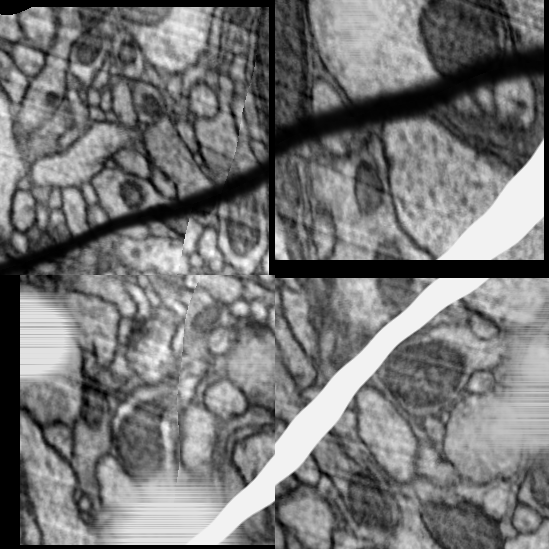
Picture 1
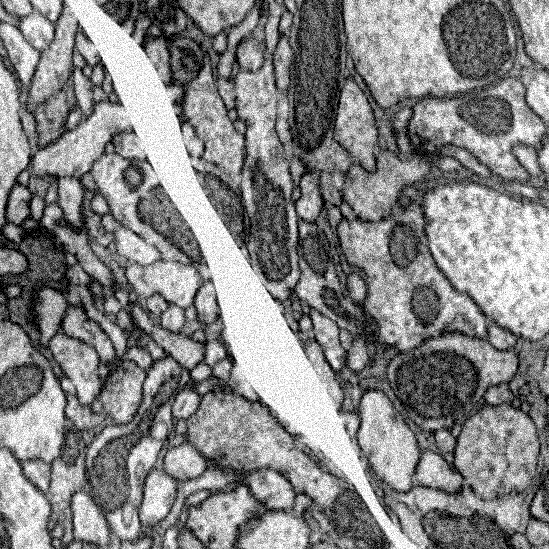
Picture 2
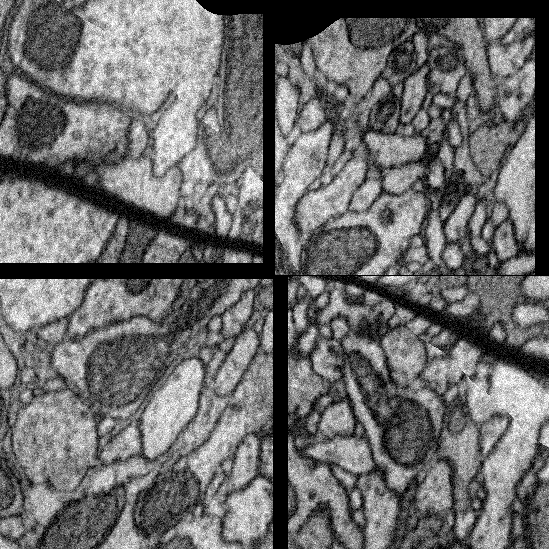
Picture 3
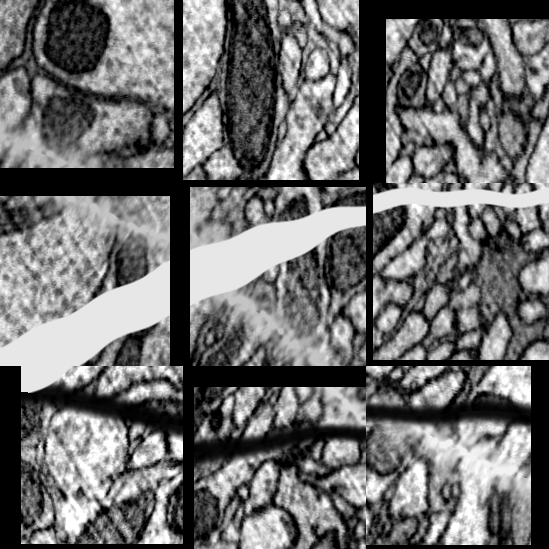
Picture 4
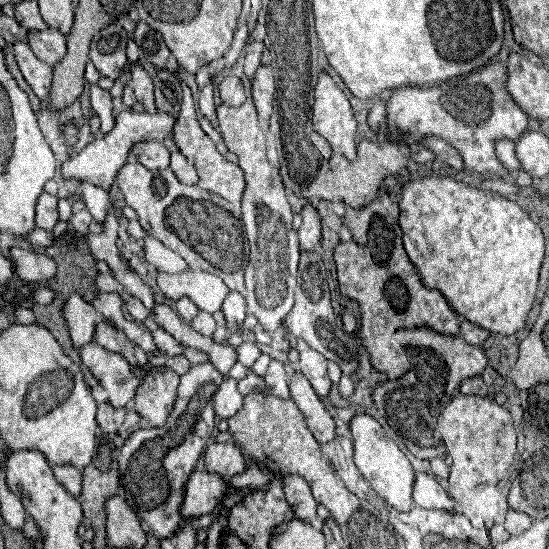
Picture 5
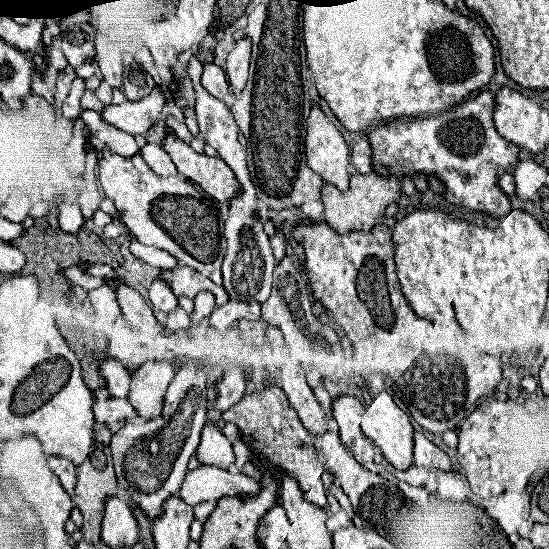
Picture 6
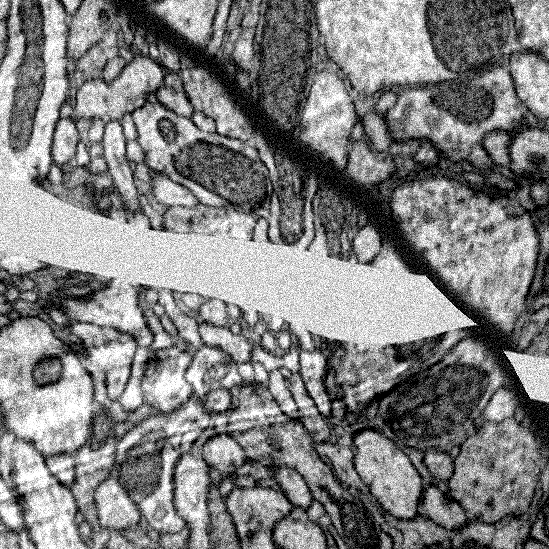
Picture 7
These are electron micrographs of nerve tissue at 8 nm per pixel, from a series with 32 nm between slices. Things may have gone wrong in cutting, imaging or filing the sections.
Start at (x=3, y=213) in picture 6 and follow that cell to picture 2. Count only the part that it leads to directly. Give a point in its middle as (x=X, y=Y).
(x=19, y=200)

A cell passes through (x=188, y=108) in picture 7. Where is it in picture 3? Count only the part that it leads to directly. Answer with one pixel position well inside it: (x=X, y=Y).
(x=396, y=181)

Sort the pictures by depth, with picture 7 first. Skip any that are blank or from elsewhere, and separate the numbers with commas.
7, 1, 2, 5, 4, 3, 6

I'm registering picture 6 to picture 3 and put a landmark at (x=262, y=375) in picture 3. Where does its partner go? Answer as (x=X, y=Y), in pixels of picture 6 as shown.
(x=276, y=409)

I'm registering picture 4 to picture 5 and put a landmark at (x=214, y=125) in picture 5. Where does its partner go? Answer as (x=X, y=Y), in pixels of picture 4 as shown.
(x=338, y=100)

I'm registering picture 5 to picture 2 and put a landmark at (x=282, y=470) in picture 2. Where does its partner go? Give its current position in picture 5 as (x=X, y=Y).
(x=308, y=478)

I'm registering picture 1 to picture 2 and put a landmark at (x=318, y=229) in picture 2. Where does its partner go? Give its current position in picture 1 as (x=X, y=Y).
(x=288, y=163)

